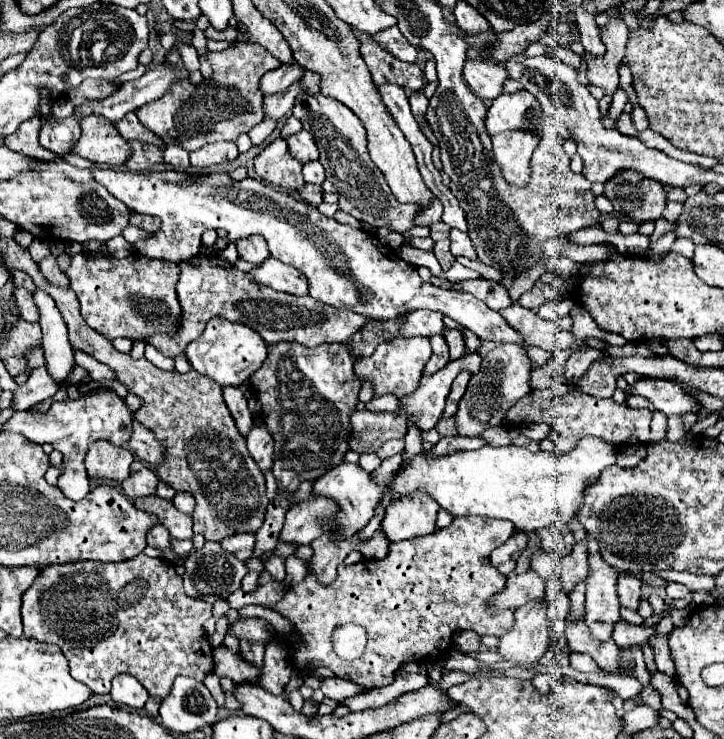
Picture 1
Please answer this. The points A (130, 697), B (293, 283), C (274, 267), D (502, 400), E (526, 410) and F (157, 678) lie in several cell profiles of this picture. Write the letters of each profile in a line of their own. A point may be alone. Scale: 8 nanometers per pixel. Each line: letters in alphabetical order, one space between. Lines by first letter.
A
B C
D
E
F

